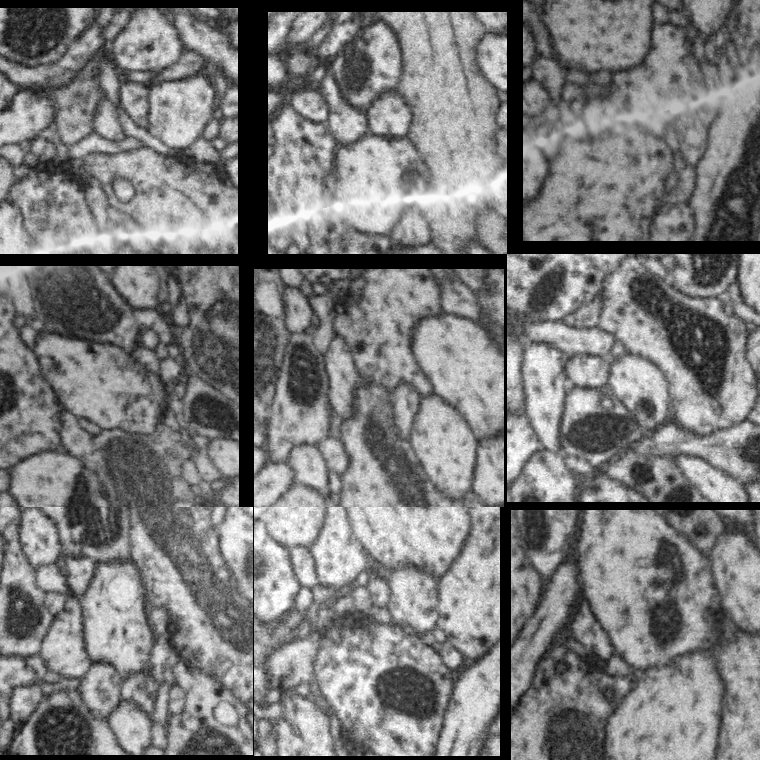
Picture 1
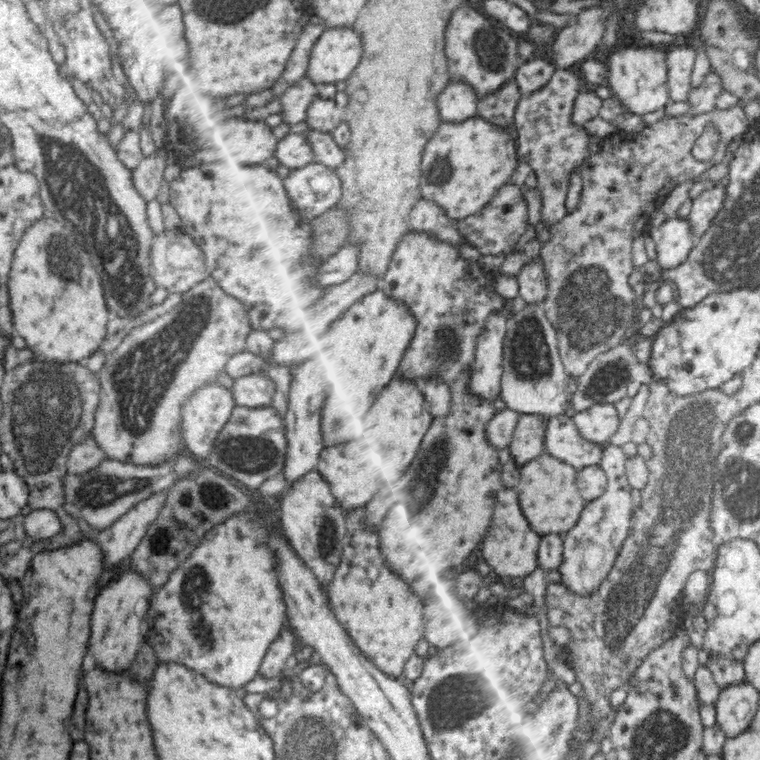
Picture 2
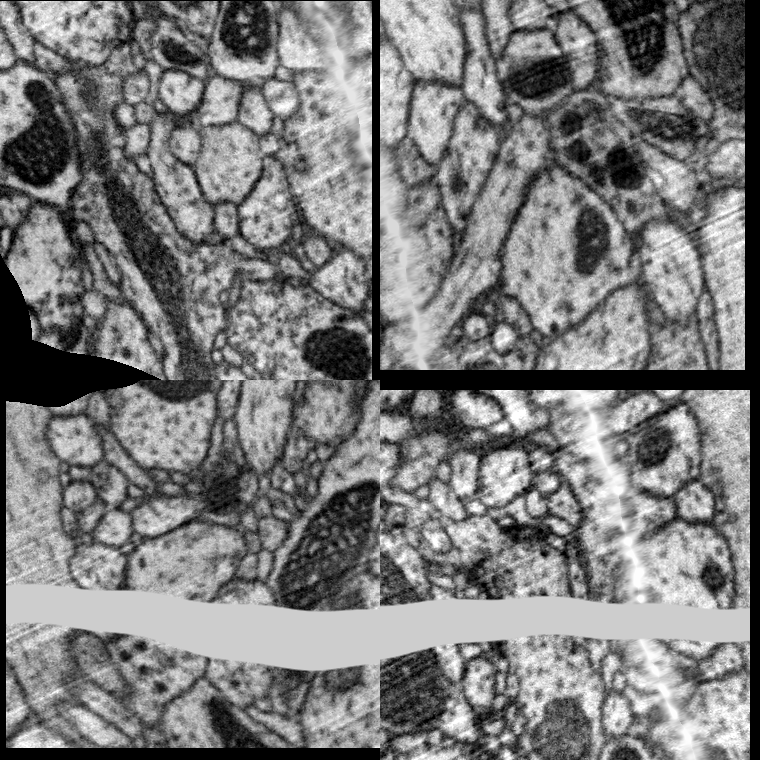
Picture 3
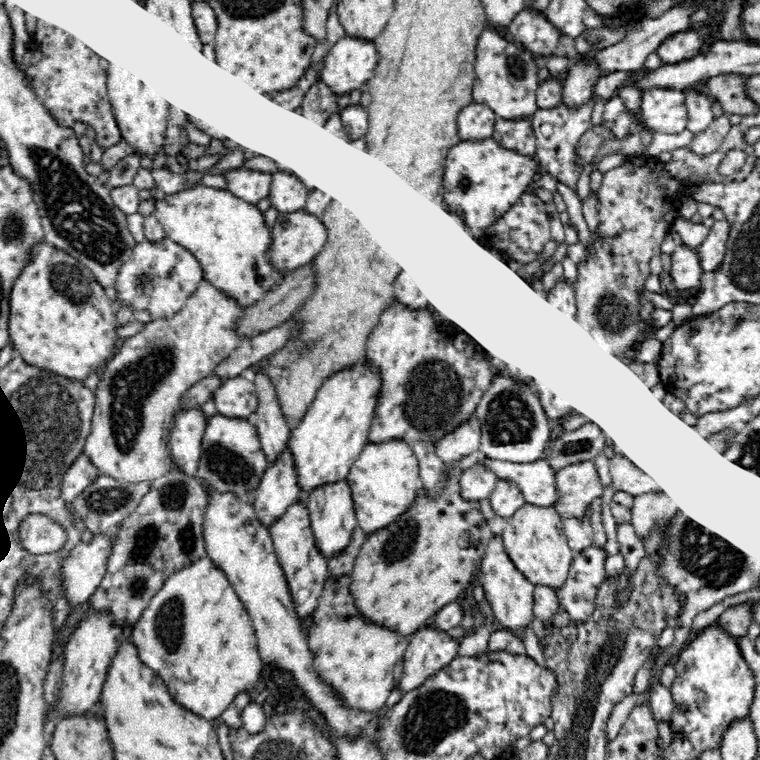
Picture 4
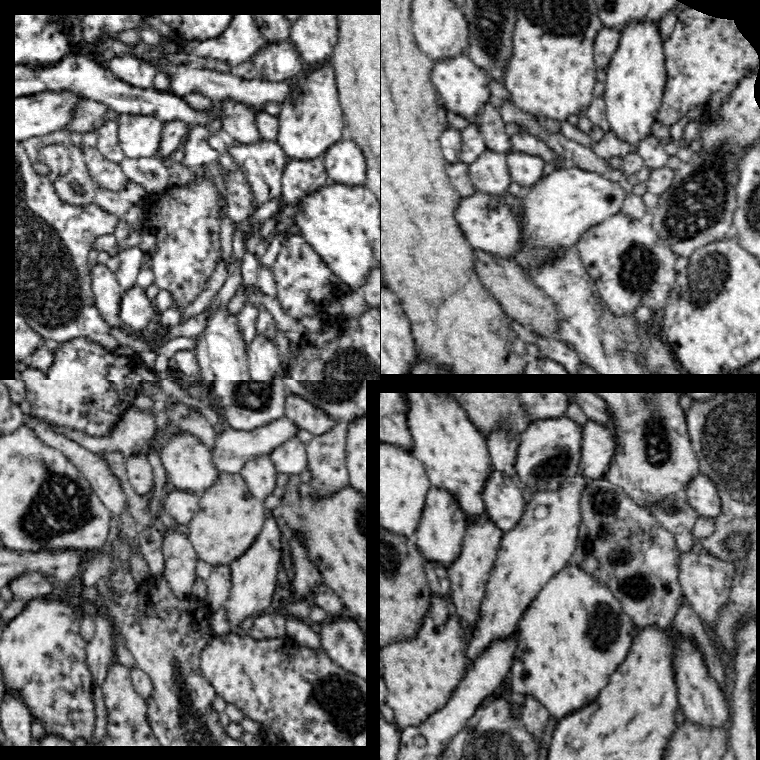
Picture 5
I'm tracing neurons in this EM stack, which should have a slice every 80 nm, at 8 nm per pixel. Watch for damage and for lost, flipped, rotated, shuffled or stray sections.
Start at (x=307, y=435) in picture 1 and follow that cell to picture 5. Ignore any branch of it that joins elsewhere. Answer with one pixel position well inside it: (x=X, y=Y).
(x=247, y=391)

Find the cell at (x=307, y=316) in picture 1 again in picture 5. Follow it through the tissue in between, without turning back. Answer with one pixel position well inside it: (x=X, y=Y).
(x=262, y=353)

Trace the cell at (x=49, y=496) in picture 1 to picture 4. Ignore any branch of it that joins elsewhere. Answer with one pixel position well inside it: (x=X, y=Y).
(x=719, y=546)

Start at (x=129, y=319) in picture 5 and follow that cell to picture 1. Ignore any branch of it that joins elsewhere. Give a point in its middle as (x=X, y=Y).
(x=136, y=282)

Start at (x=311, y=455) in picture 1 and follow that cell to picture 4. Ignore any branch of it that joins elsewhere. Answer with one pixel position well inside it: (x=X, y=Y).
(x=508, y=496)

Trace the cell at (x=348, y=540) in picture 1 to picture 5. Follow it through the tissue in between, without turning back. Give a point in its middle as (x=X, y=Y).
(x=254, y=576)

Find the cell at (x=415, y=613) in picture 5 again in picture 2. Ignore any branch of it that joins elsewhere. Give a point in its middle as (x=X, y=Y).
(x=428, y=522)

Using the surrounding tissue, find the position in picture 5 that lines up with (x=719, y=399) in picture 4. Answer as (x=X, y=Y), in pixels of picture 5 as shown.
(x=74, y=410)

